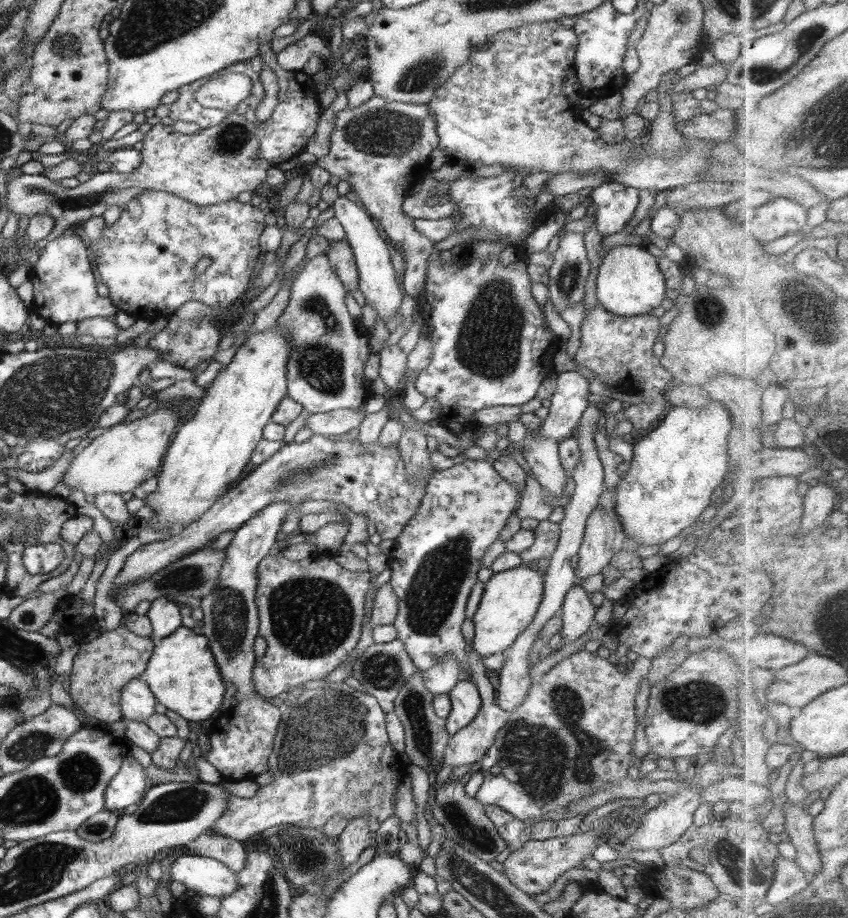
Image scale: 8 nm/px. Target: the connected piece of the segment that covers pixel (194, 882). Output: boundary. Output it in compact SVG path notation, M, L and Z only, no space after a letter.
M180 850L177 859L170 866L171 881L181 882L190 890L220 899L238 886L233 870L214 858L190 855Z

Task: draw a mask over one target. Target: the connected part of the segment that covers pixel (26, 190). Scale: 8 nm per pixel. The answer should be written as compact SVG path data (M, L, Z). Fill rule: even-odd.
M235 111L228 113L220 124L200 129L196 134L182 134L172 125L157 123L152 125L141 140L144 143L144 148L141 150L142 165L139 165L138 169L134 169L132 174L120 174L120 172L110 170L94 174L88 181L82 184L79 182L75 187L65 187L59 181L49 179L44 174L30 175L22 173L18 177L5 182L6 205L8 205L10 213L14 212L14 214L26 218L42 214L55 219L52 232L46 238L32 244L37 253L40 254L47 243L53 241L69 227L80 225L90 220L90 218L94 218L94 216L101 216L110 206L122 208L126 206L128 201L138 197L142 191L166 191L198 206L226 202L236 199L240 192L246 192L246 190L254 192L257 188L260 188L261 184L266 181L268 168L273 166L269 161L261 160L257 156L259 140L256 131L257 128L253 122Z

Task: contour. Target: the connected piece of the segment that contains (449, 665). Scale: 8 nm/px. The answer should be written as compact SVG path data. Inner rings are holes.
M440 657L434 667L423 672L422 679L433 695L450 693L450 689L460 681L460 665L454 657Z

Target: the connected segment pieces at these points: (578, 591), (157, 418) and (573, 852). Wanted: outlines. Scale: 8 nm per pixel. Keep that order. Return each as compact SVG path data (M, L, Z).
M574 585L565 594L562 609L561 633L566 644L577 641L588 631L597 632L602 629L601 624L596 624L594 614L596 607L588 597L587 590L582 585Z
M155 404L144 417L110 427L92 439L90 444L72 458L62 481L70 490L80 490L84 495L112 493L121 496L133 492L148 478L157 476L170 438L180 424L180 414L170 405Z
M598 827L586 832L578 832L573 835L560 836L558 838L548 838L548 840L528 840L522 848L512 851L508 858L504 860L504 874L510 879L514 886L524 890L526 894L536 896L542 892L547 892L548 888L554 884L555 880L566 870L578 866L590 856L597 855L596 837L598 837Z

